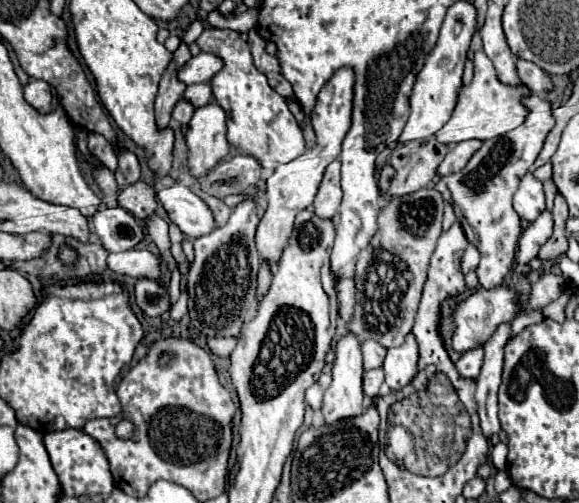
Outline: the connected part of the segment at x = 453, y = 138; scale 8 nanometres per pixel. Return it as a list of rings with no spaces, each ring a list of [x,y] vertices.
[[[476,51],[474,53],[474,79],[470,85],[464,85],[460,89],[454,113],[450,121],[436,133],[436,139],[442,141],[444,145],[456,145],[466,139],[486,141],[486,139],[492,139],[492,137],[498,137],[516,129],[518,125],[524,123],[528,115],[528,109],[520,101],[520,95],[524,93],[528,93],[526,85],[510,87],[510,85],[500,83],[496,79],[490,59],[484,55],[484,51]]]

